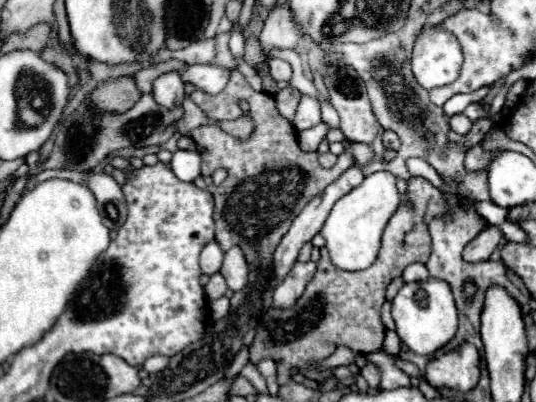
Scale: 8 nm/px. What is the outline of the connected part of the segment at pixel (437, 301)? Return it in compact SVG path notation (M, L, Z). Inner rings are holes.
M427 279L423 283L405 283L393 301L391 315L397 325L397 335L409 351L417 355L433 355L445 347L457 333L457 309L447 283L439 279Z

